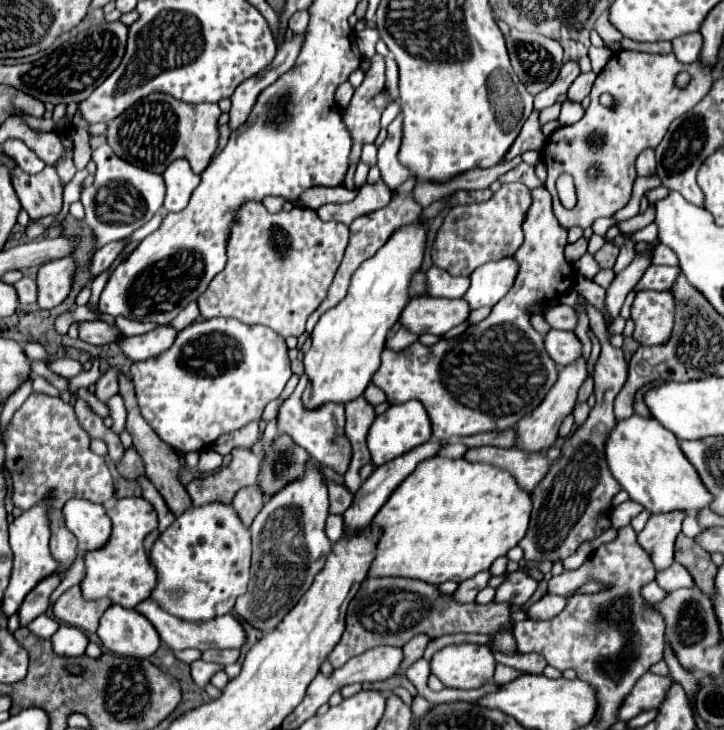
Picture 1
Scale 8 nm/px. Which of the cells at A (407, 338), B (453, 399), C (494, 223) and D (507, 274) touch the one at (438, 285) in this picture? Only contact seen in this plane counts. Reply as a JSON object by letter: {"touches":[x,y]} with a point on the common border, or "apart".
{"A":"apart","B":"apart","C":{"touches":[449,272]},"D":{"touches":[468,287]}}

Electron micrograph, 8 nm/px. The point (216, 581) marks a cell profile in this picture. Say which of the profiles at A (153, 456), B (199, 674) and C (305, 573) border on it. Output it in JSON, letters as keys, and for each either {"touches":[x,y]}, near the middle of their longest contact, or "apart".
{"A":{"touches":[184,511]},"B":"apart","C":{"touches":[249,569]}}

